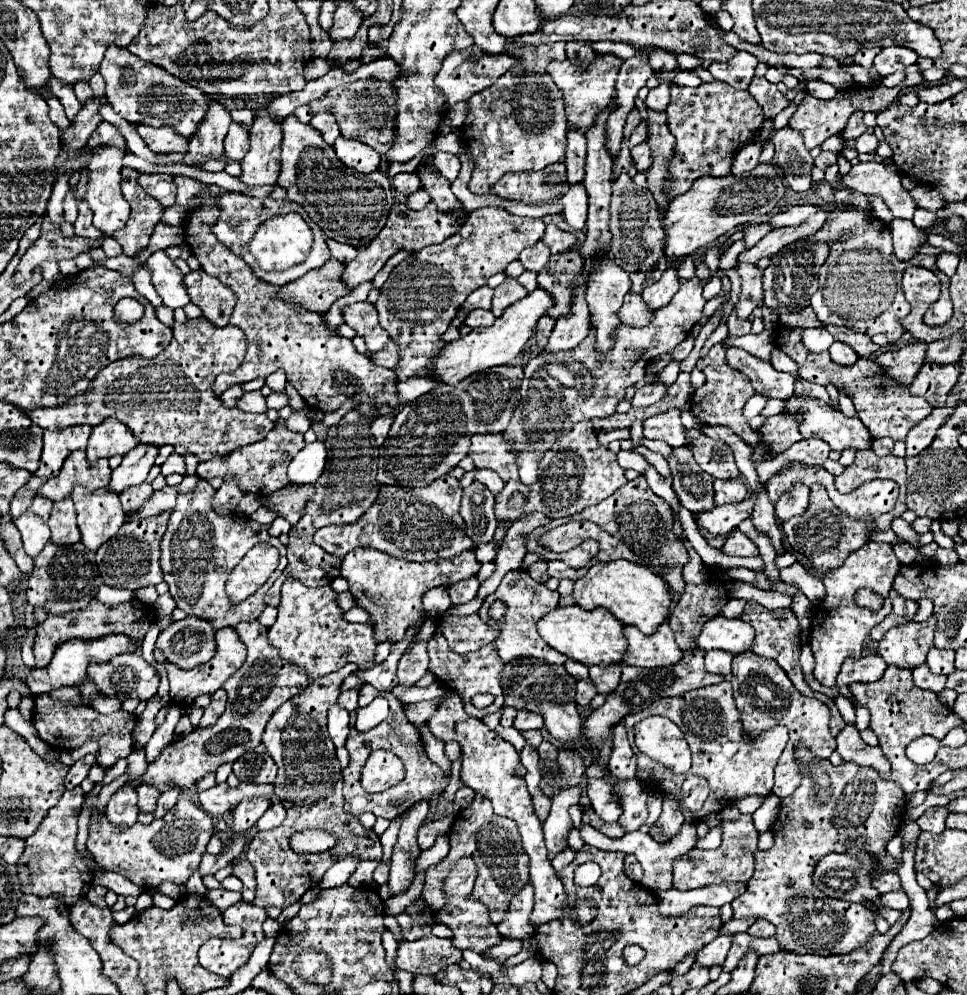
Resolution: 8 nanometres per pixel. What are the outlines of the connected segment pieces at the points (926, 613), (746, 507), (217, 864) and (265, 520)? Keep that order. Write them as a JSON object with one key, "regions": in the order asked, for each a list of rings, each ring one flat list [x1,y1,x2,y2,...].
{"regions":[[[921,598,919,600,919,612,917,612,917,616,913,620,921,622,921,620,927,620,931,614,933,614,933,602,927,600,927,598]],[[753,496,739,502,739,504,725,504,725,506,715,506,709,512,701,512,697,516,697,524,701,530,717,536,717,534,727,534,731,528,735,528,741,520,751,516,753,512]],[[221,852,217,856,211,856,211,854,203,854,203,860,201,860,201,866,199,866,199,874,201,876,207,876,207,874,215,874,217,870,225,868,229,864,229,854,227,852]],[[259,506,249,518,251,520,255,520,255,522,261,522,261,524,269,524,269,520,275,520,275,512,271,512,271,510,267,510,265,506]]]}

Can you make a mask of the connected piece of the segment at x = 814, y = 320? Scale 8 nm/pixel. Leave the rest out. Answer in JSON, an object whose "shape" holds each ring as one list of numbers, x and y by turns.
{"shape":[[811,306,803,308,801,312,781,314,781,316,779,316,779,324,781,324,781,326,789,326,789,328,819,328,819,326,823,326,823,324,819,322,819,318,815,316,815,312,813,312]]}

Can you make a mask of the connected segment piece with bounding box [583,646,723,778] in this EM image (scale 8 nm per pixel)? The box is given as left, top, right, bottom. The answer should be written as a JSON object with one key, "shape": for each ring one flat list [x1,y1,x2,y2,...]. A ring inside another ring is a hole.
{"shape":[[695,646,691,648,689,652,683,652,683,658,673,664,673,666,663,666,663,668,635,668,635,666,627,666,623,664,623,670,621,670,621,682,615,690,613,696,607,698,607,702,593,710,585,722,585,740,587,740,587,746,593,748,597,760,593,760,593,764,587,766,585,770,585,776,593,776,593,778,601,778,605,774,605,764,607,764,607,758,609,758,609,752,611,752,611,736,609,736,609,728,613,728,613,724,617,724,617,720,623,720,629,712,639,712,643,708,647,708,653,700,659,700,659,698,665,698,665,696,681,696,689,690,695,690,695,688,701,688,701,686,709,686,709,684,715,684,715,682,723,682,723,676,717,676,717,674,709,674,703,666,703,654,701,650]]}

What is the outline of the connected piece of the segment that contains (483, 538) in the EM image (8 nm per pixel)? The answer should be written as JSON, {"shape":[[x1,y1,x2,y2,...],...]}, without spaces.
{"shape":[[477,480,463,490,461,516,465,520,465,532,475,544,493,540,493,534,497,530,493,504,495,504,495,496,485,484]]}

